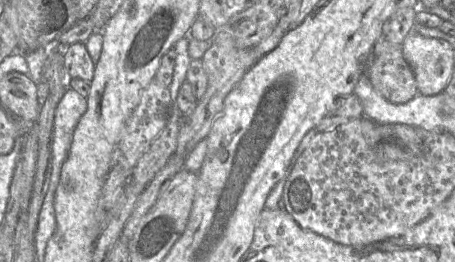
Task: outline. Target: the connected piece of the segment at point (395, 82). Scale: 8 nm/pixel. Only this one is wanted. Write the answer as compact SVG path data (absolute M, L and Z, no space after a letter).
M401 48L372 56L366 74L375 91L391 103L403 104L418 94L414 73Z

